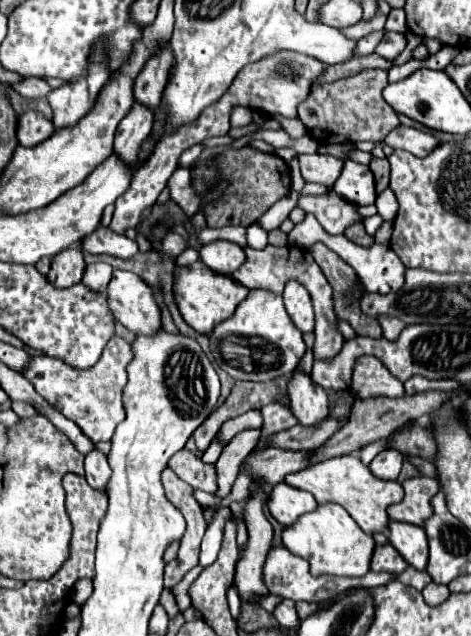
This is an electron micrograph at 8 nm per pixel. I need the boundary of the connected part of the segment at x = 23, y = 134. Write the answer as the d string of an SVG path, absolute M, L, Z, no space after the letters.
M28 110L18 118L18 142L26 148L42 144L54 134L54 126L40 112Z

